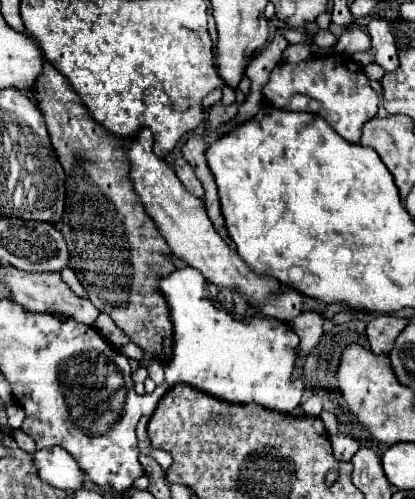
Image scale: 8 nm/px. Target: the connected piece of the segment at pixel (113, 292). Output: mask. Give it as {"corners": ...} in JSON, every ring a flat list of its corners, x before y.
{"corners":[[49,63,37,81,37,103,57,159,67,175,61,231,69,243,69,267,77,273,91,303,107,313,147,353,141,365,147,365,149,357,165,363,171,355,173,325,169,323,169,307,157,287,157,279,175,267,165,239,133,193,129,163,119,147,119,139,93,121,73,87,69,87,69,81]]}

